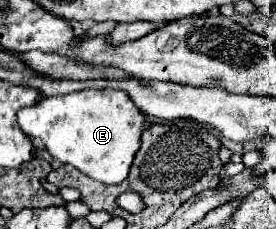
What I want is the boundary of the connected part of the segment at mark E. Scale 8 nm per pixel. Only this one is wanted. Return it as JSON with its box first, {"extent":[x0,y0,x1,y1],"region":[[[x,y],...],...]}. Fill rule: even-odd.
{"extent":[17,89,145,185],"region":[[[85,89],[49,99],[41,97],[35,105],[21,109],[17,121],[27,137],[43,141],[51,157],[107,185],[117,185],[129,175],[145,127],[145,119],[131,97],[113,89]]]}

